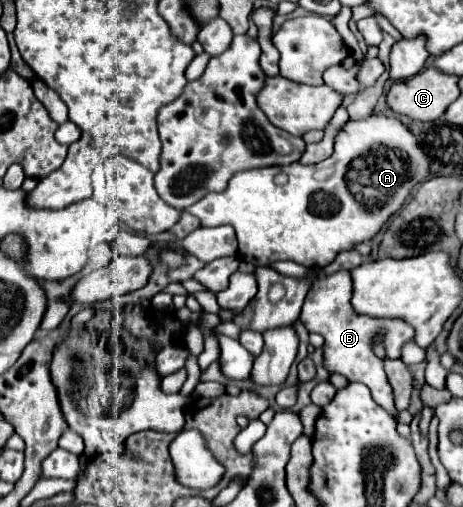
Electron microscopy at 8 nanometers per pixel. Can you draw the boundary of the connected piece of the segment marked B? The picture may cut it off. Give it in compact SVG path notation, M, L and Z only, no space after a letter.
M337 271L333 275L321 277L311 287L309 295L305 297L303 311L299 315L299 321L307 327L309 333L321 333L325 339L323 343L323 367L329 371L329 375L339 373L347 381L361 381L369 387L375 403L389 411L389 415L399 415L395 409L395 397L391 383L383 369L383 359L379 359L373 349L371 341L379 331L385 331L385 351L389 359L401 357L401 347L409 341L413 341L413 327L405 323L403 319L375 319L369 315L359 315L351 307L351 293L353 293L353 281L349 271Z

